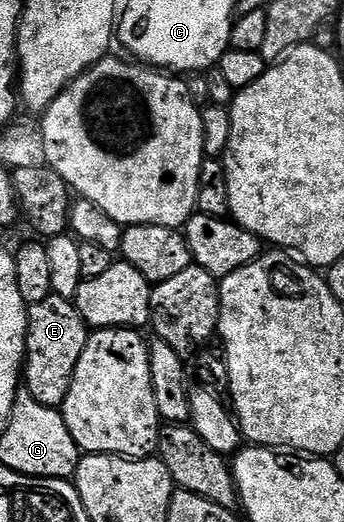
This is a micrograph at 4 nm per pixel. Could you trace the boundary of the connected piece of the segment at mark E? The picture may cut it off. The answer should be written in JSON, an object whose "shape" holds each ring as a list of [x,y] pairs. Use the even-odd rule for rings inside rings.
{"shape":[[[51,295],[40,303],[28,306],[28,334],[22,366],[22,385],[27,393],[38,399],[38,403],[51,409],[63,406],[70,391],[70,383],[74,379],[74,367],[78,367],[78,359],[82,359],[82,351],[86,351],[89,336],[90,326],[82,319],[82,315],[69,298]]]}

